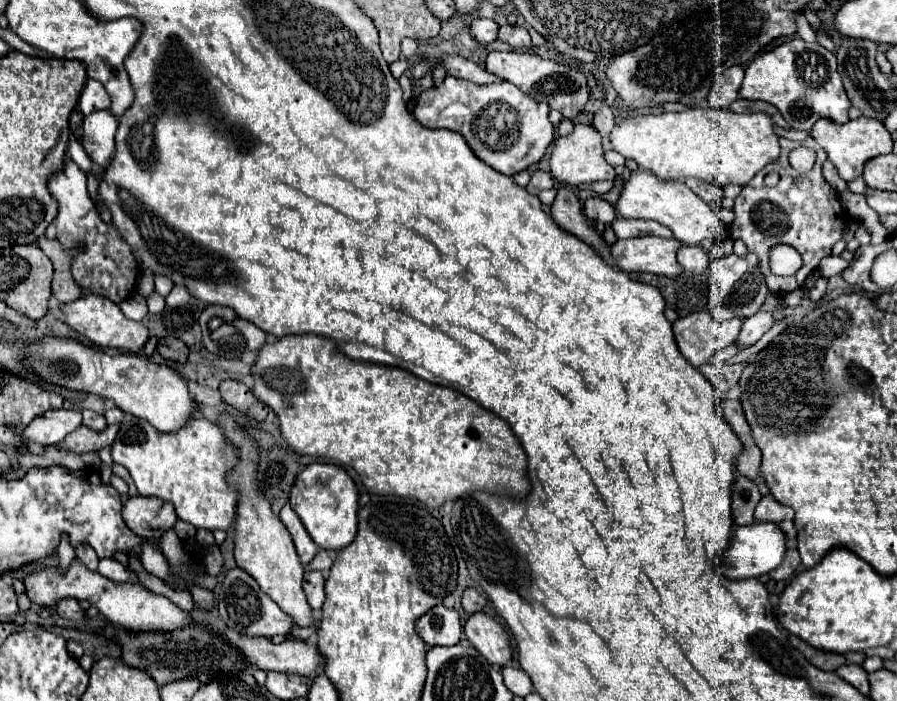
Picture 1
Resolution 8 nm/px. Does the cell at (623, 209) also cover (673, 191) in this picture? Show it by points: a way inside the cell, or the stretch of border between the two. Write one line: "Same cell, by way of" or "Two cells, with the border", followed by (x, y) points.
Same cell, by way of (638, 207), (658, 204)

